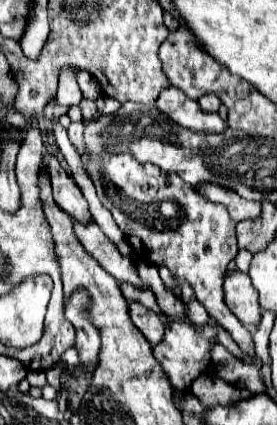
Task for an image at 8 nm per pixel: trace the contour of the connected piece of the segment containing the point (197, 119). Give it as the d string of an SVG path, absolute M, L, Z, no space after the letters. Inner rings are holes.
M166 87L158 101L156 107L166 113L174 123L194 129L194 131L212 131L212 133L222 133L226 129L226 123L220 119L218 113L206 113L200 109L196 101L186 97L178 87Z

